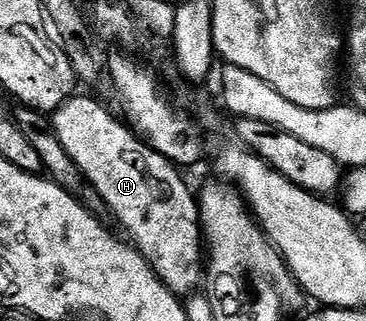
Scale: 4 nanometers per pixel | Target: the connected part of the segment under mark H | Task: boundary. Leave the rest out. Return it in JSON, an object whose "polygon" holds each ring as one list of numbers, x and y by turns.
{"polygon":[[75,95,54,110,52,128,64,151,68,151,88,185,98,192,99,199,114,212,115,219,126,228,125,236,132,242,138,254,166,284,168,291,179,299,189,298,198,289,197,285,201,281,203,284,204,281,204,241,195,190,190,190,178,178,179,170,173,161,160,155,149,145,140,143,138,134,115,117,100,102,93,101,90,97]]}

